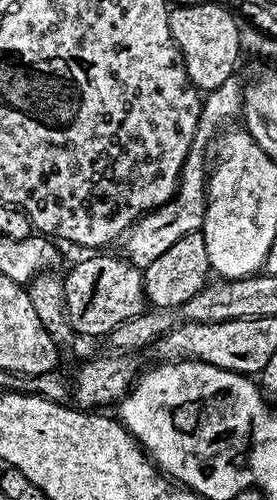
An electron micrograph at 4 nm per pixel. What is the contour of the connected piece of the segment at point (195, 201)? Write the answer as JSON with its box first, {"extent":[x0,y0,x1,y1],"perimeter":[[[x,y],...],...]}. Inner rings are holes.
{"extent":[121,77,243,269],"perimeter":[[[231,77],[204,97],[197,130],[194,132],[194,140],[182,166],[182,174],[179,176],[179,185],[176,188],[175,198],[163,203],[155,210],[147,212],[124,235],[123,243],[125,242],[125,244],[121,250],[124,259],[128,260],[131,265],[142,269],[148,268],[158,255],[165,254],[178,239],[184,237],[185,234],[202,229],[204,214],[207,209],[207,177],[209,175],[207,148],[210,142],[212,145],[218,132],[223,127],[234,123],[235,121],[233,120],[235,118],[237,120],[242,115],[243,86],[238,80],[238,77]]]}

